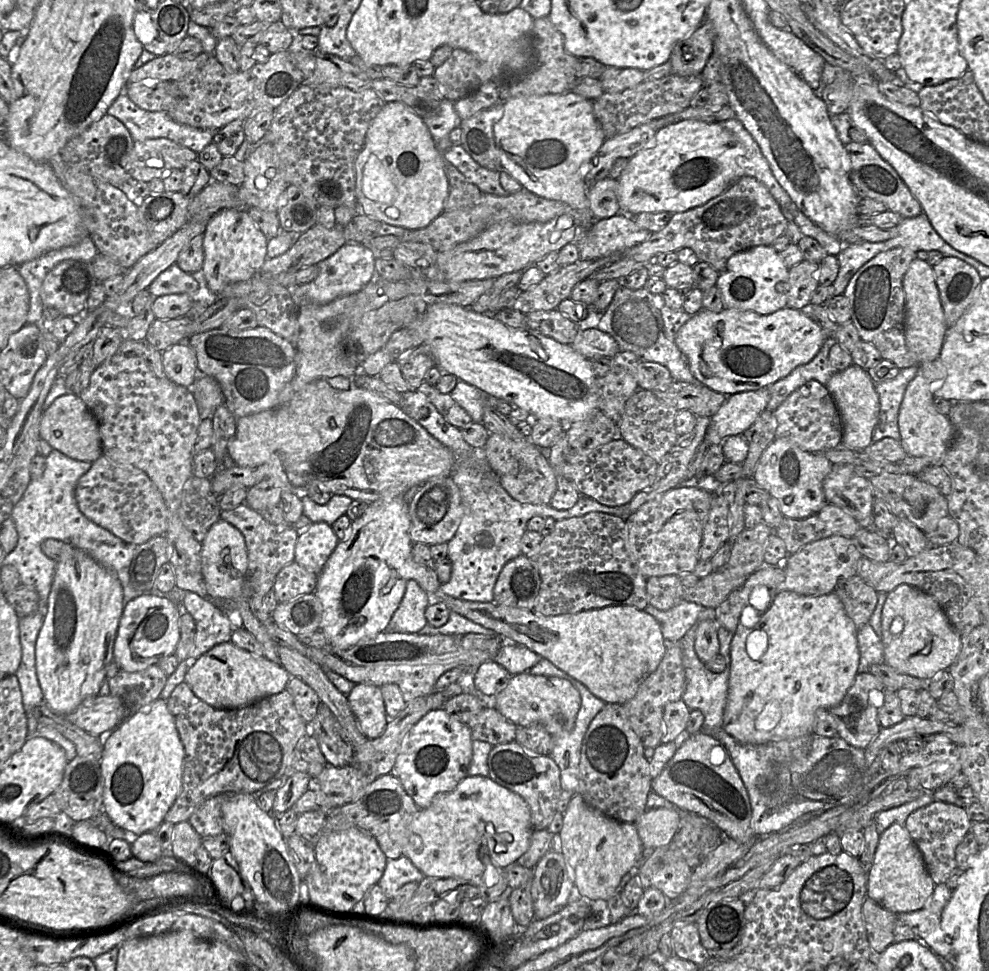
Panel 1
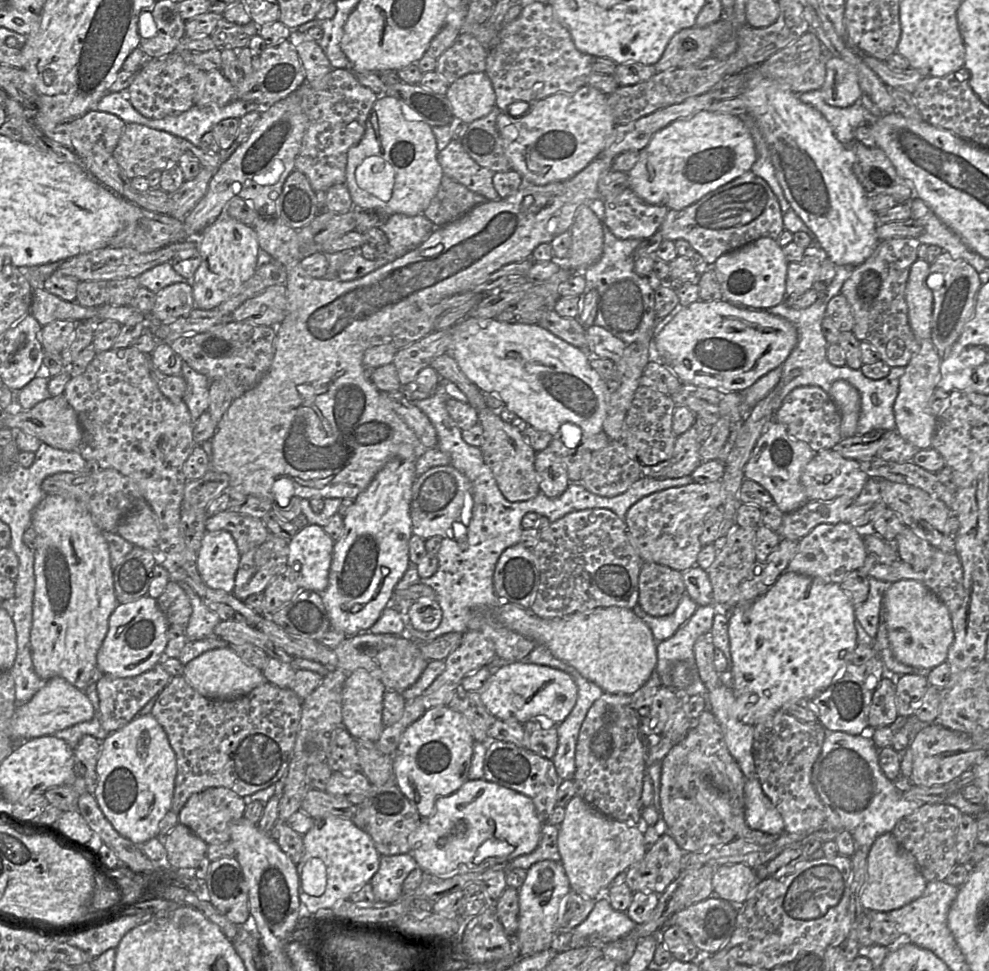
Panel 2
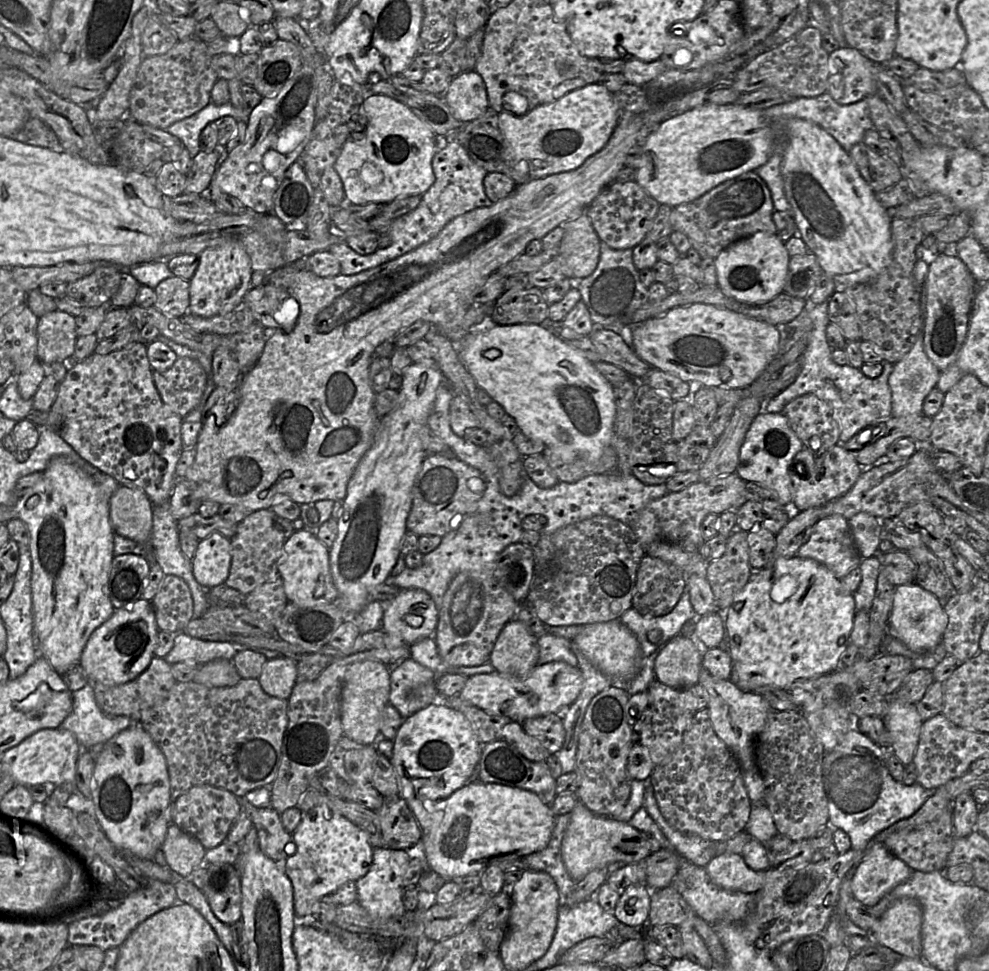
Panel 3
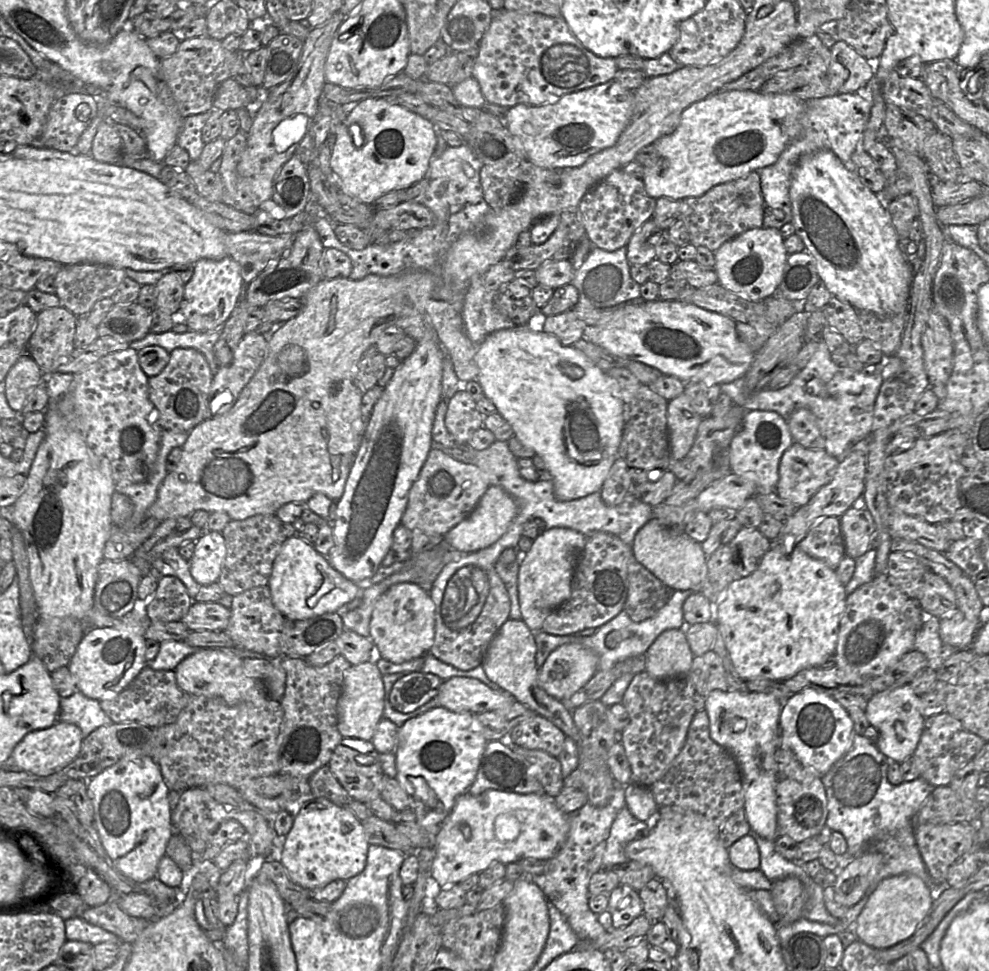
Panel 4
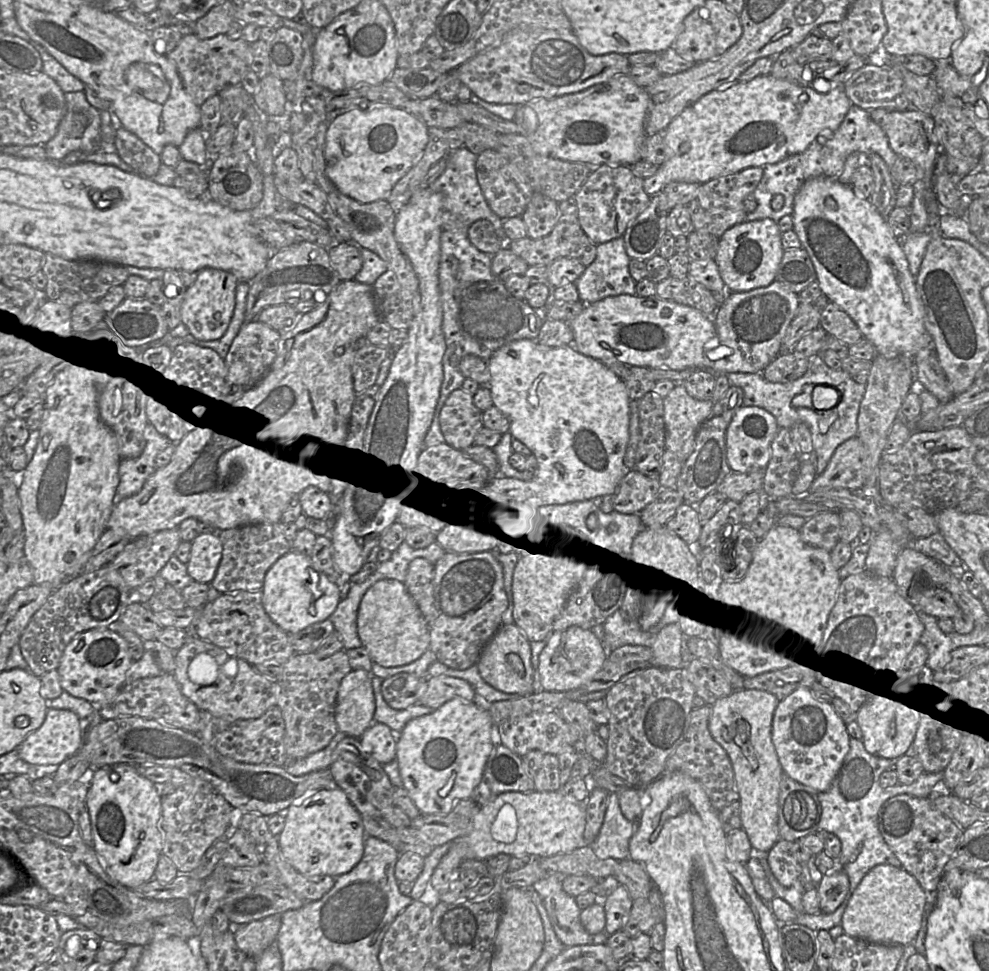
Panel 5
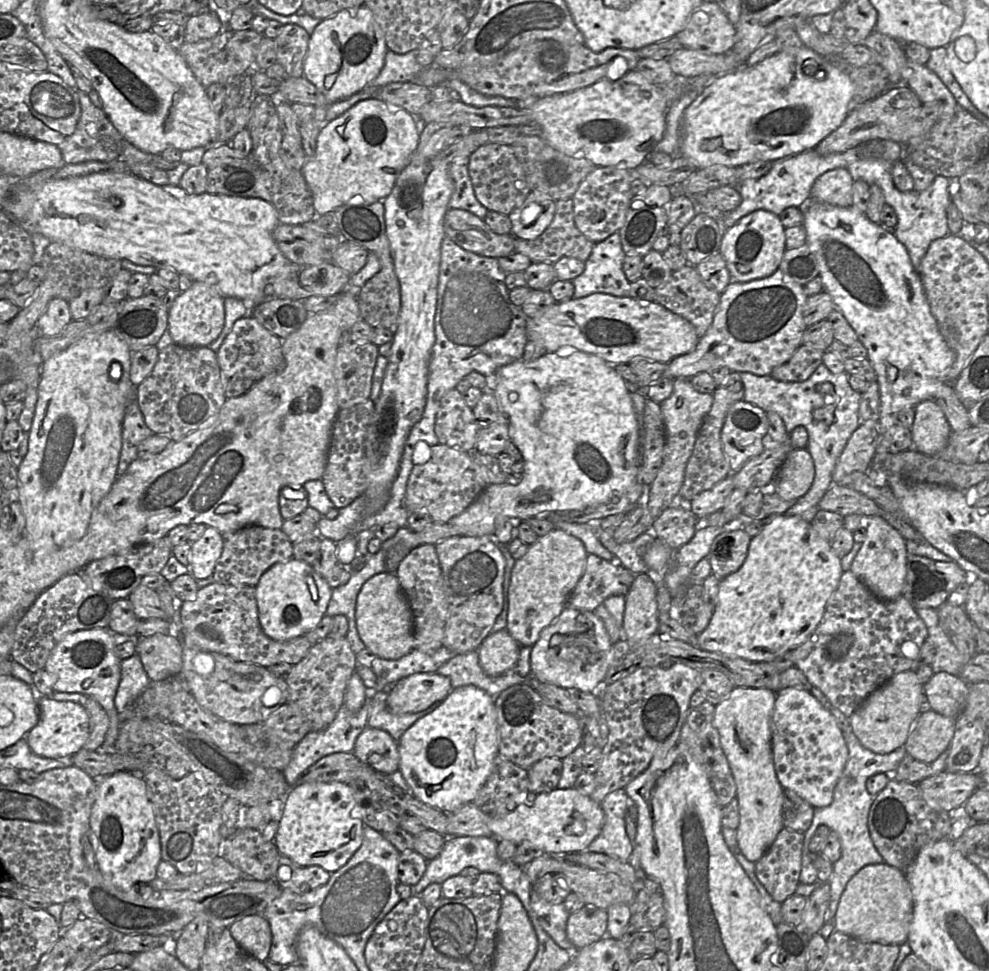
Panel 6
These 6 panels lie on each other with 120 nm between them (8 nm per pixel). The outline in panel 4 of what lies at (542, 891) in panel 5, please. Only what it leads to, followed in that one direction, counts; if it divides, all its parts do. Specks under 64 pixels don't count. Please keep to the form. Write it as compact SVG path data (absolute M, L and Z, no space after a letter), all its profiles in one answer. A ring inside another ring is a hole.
M616 782L614 794L607 806L600 808L587 802L577 811L568 814L569 831L564 843L557 853L547 860L544 874L531 875L531 881L543 891L552 905L566 918L580 944L593 941L607 932L588 905L590 896L588 887L591 877L589 861L595 846L609 837L613 821L625 806L625 785Z

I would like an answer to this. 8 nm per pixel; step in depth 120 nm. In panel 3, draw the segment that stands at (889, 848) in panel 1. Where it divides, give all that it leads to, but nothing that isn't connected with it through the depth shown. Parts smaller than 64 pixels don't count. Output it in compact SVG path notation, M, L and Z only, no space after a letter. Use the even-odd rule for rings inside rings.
M873 841L866 850L862 860L856 866L851 882L852 896L868 907L875 906L891 890L907 881L913 871L915 870L894 856L885 847L884 843Z

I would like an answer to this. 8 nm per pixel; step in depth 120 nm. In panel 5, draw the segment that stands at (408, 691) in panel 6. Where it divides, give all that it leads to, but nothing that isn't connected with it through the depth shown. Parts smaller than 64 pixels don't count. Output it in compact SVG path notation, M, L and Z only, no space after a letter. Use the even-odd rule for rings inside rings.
M427 676L427 689L419 698L418 703L432 709L437 709L454 697L468 701L476 700L473 687L465 680L448 676Z

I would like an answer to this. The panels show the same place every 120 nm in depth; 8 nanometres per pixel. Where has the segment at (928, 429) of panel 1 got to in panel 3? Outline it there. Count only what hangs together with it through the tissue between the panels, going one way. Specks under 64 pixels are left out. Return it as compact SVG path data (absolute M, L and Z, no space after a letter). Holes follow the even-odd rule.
M924 323L912 349L894 364L888 384L892 417L923 414L923 401L936 387L940 371L924 350Z

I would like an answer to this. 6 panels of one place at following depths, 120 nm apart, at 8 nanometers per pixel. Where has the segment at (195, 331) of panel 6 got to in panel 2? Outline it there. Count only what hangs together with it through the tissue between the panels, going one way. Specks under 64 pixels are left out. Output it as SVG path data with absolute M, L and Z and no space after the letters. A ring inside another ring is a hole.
M223 215L194 238L198 242L201 264L192 280L195 308L211 310L239 292L258 268L259 242L253 226Z

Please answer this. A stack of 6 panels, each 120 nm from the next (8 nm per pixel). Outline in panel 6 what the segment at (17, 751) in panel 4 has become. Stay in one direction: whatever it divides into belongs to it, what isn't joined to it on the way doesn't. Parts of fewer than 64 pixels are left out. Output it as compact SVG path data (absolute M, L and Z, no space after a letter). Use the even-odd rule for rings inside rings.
M40 697L38 708L39 720L25 737L34 754L50 759L69 759L83 748L89 737L90 719L82 705Z

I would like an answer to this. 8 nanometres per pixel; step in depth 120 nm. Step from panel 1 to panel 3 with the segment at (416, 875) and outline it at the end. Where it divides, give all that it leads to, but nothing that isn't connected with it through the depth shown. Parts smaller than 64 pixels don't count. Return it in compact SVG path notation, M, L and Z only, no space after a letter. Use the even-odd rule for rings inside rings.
M374 848L373 860L365 876L355 882L357 900L375 920L389 920L401 917L405 912L403 905L403 876L412 857L411 851L388 848Z

